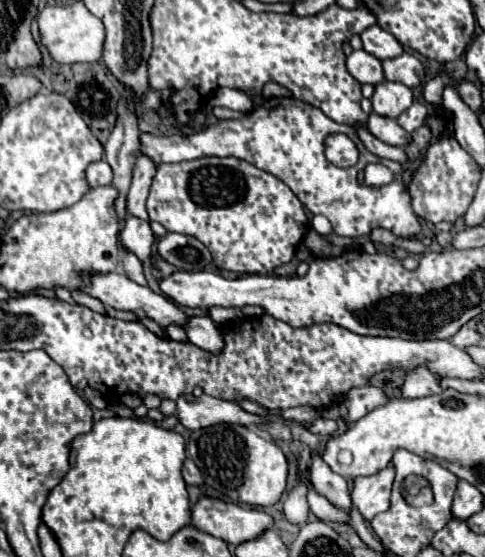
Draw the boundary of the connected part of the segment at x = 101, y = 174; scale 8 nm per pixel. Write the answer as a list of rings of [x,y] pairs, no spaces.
[[[98,161],[98,163],[90,163],[86,169],[86,181],[90,187],[100,187],[100,185],[108,185],[112,183],[112,169],[106,161]]]

